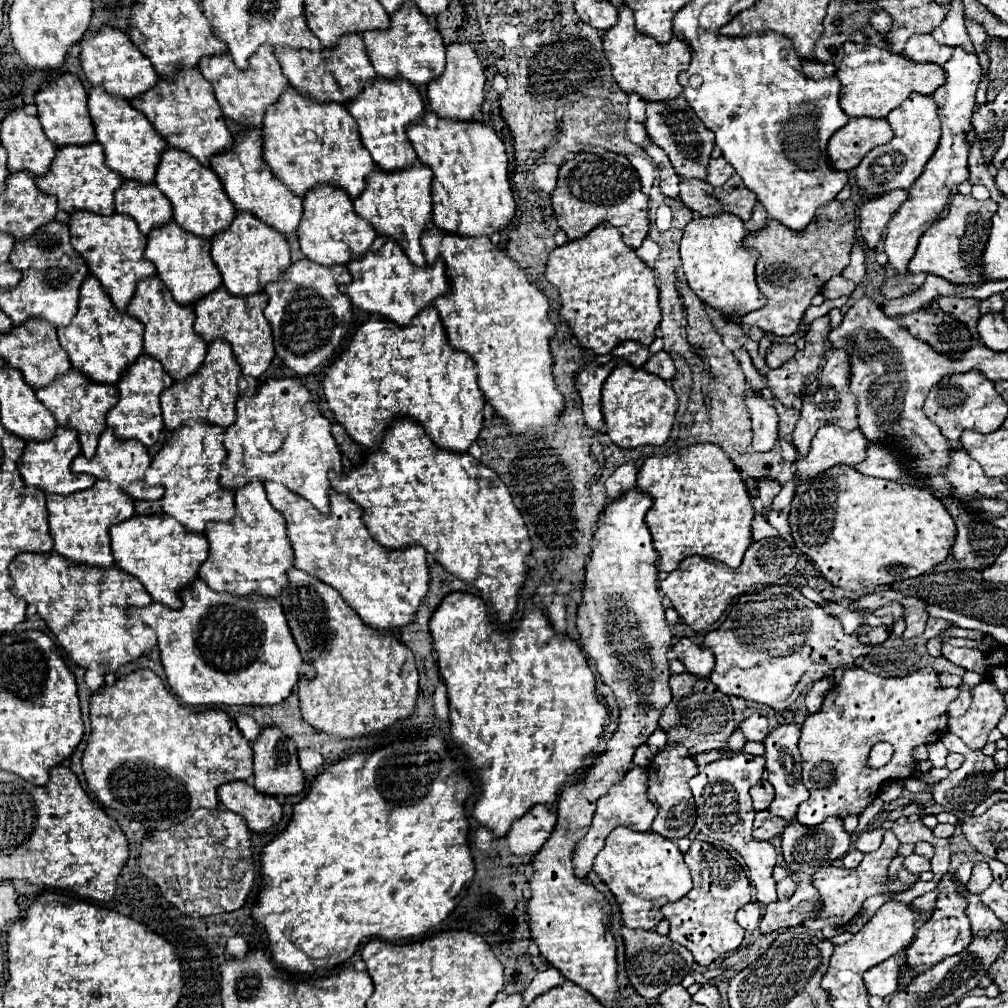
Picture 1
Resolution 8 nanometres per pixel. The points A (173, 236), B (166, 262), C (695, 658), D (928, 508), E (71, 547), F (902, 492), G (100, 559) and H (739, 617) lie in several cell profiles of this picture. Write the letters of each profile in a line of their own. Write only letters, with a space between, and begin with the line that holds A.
A B
C
D F
E G
H

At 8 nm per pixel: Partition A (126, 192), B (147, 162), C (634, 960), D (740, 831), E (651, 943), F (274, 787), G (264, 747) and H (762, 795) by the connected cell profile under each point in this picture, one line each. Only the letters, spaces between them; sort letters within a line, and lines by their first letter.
A
B
C E
D
F G
H

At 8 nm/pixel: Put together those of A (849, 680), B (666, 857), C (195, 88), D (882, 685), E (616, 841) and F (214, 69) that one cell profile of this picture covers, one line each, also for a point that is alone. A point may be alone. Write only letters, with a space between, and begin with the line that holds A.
A D
B E
C
F

